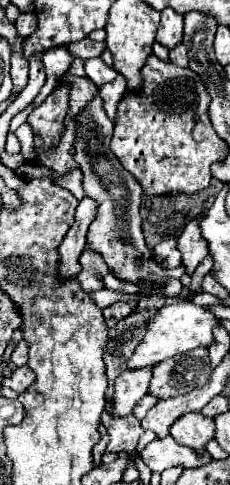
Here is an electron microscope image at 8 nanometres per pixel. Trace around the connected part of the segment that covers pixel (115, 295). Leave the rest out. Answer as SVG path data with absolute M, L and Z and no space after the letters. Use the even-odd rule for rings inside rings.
M103 288L100 291L93 292L91 298L95 300L95 304L101 309L119 301L119 300L135 300L137 302L137 295L126 294L119 291Z

